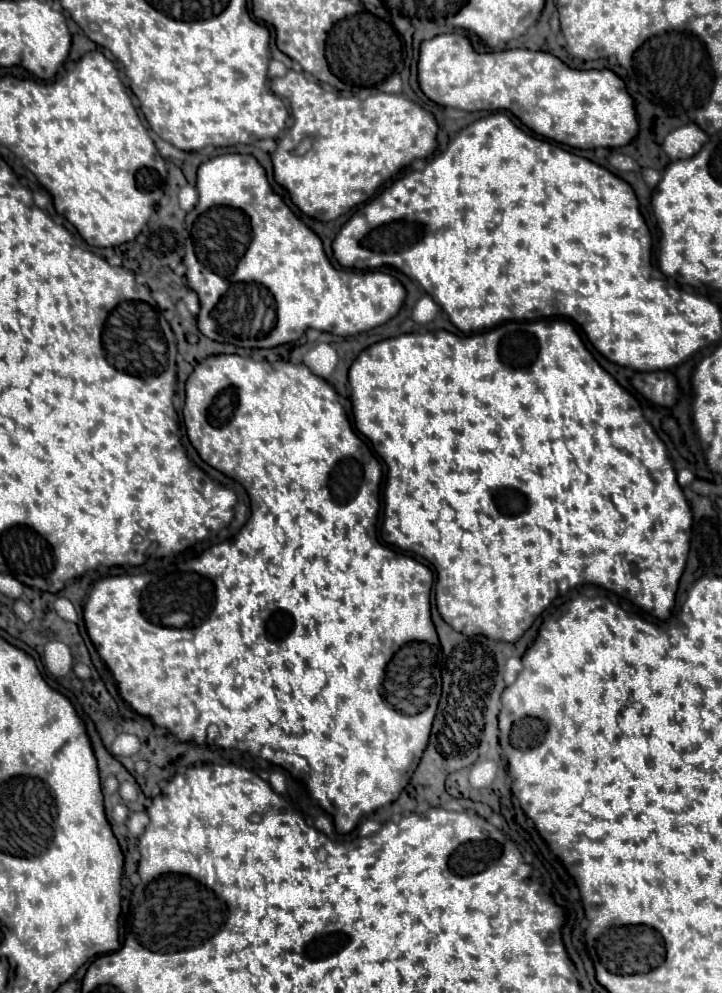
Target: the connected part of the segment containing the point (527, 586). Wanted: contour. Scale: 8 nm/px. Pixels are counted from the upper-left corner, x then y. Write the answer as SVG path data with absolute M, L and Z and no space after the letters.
M548 318L536 322L504 322L498 328L472 336L456 336L446 330L402 334L376 342L360 352L348 378L352 386L356 428L372 442L374 450L388 466L388 484L384 492L384 540L432 562L438 574L436 606L454 630L468 636L482 634L494 640L516 642L534 624L536 616L540 616L560 594L560 586L578 584L600 584L614 594L630 598L636 606L658 620L670 618L678 582L688 560L692 508L676 480L676 470L668 458L668 450L644 418L640 402L596 362L568 320Z

